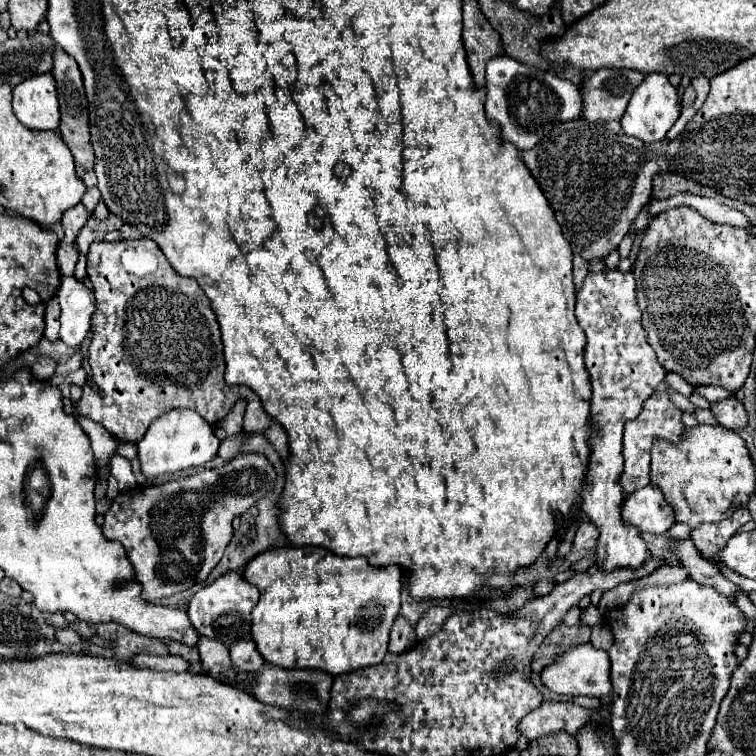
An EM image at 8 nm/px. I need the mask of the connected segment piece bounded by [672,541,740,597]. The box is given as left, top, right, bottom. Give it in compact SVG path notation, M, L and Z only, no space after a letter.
M672 541L672 547L676 555L680 557L680 563L690 571L690 579L702 585L710 585L716 591L724 593L726 597L734 597L740 589L728 581L720 571L714 567L714 563L706 561L694 547L692 541Z

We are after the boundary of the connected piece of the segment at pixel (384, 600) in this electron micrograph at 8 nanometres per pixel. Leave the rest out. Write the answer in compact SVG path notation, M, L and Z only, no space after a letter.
M274 547L246 565L244 579L260 591L250 635L266 663L284 669L318 669L336 677L380 665L388 653L390 627L400 611L400 567L372 567L364 557L336 557L322 547Z

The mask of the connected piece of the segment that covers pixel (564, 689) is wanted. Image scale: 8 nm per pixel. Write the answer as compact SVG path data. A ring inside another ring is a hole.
M582 643L576 645L572 649L568 649L564 655L560 655L560 659L552 665L548 665L542 671L542 683L560 695L588 695L588 697L598 697L604 699L610 695L612 691L612 683L610 683L610 675L608 675L608 653L602 649L594 649L590 643Z

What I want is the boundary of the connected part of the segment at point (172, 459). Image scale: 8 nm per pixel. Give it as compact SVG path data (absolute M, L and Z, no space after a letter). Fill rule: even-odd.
M170 409L158 419L152 421L146 435L138 443L138 459L142 465L142 473L152 479L164 473L196 467L202 463L208 463L212 457L216 457L218 451L218 437L214 435L212 427L192 409Z

